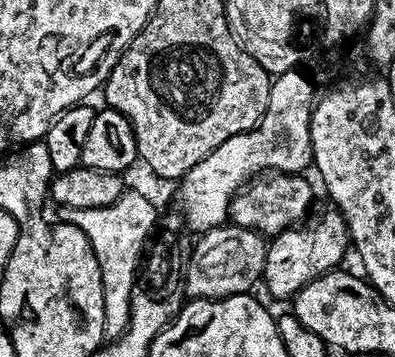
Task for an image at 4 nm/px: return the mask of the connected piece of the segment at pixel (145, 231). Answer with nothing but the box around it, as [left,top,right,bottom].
[59,191,157,339]

